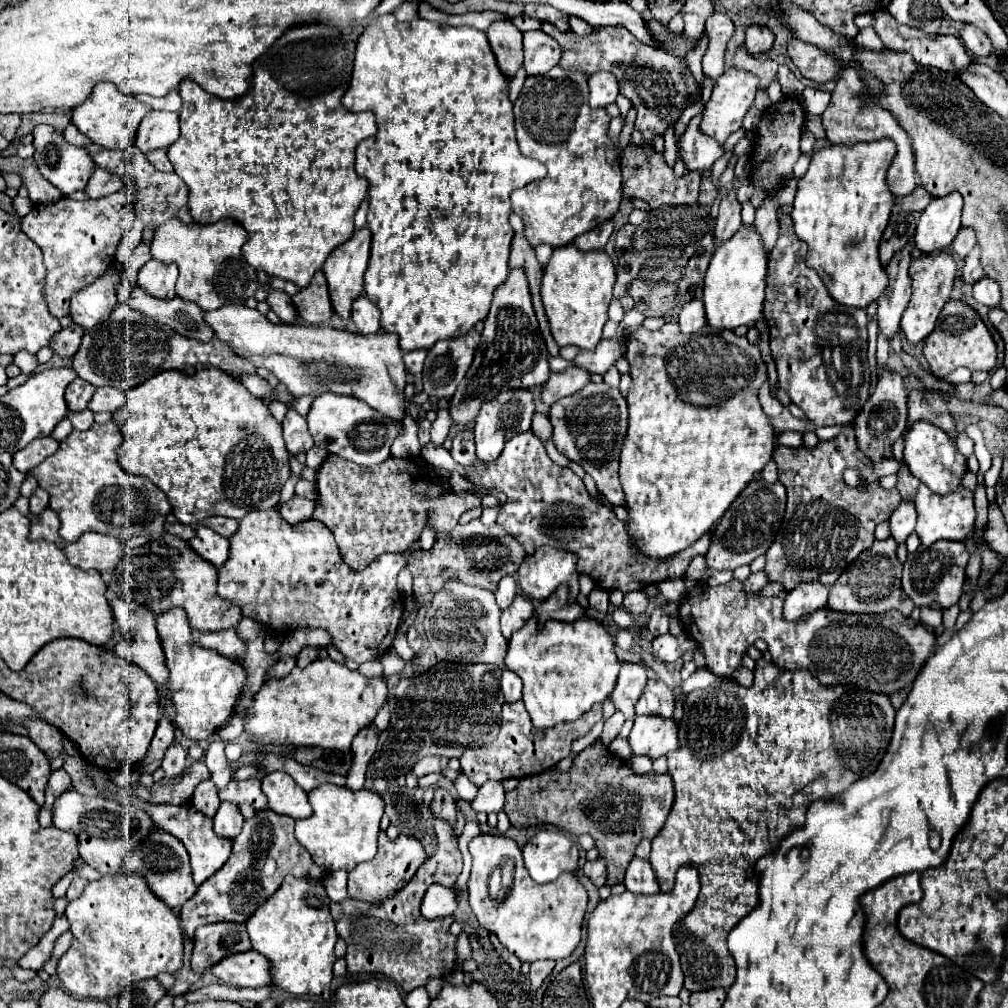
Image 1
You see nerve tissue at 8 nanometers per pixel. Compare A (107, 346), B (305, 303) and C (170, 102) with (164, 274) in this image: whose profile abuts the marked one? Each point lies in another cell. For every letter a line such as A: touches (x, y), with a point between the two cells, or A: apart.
A: apart
B: apart
C: apart

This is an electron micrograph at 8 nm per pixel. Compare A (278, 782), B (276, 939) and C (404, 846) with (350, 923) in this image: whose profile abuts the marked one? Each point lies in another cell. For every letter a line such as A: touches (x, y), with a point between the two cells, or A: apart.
A: apart
B: touches (334, 920)
C: touches (394, 893)

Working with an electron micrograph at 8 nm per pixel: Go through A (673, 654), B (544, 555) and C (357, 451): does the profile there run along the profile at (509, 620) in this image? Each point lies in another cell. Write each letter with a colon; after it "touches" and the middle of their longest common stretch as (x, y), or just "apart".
A: apart
B: touches (526, 595)
C: apart

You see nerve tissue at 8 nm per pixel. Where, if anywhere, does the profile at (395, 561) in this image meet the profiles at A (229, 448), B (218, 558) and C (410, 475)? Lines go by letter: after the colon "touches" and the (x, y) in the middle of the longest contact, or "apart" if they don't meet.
A: touches (256, 509)
B: touches (228, 554)
C: touches (340, 553)

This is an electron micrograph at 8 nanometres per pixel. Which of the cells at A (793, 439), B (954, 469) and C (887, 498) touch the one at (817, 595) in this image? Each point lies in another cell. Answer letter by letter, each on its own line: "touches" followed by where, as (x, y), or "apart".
A: apart
B: apart
C: touches (809, 581)

